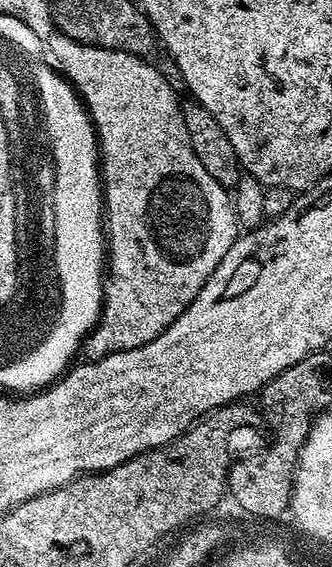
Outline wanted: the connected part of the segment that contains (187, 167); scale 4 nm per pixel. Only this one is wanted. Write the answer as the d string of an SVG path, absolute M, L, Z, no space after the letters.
M51 33L48 39L46 36L45 47L50 58L55 58L55 61L53 60L54 66L70 80L75 91L81 96L97 132L98 150L101 152L101 186L105 192L105 235L109 240L109 273L111 269L111 276L108 274L105 279L102 316L81 346L82 358L87 361L94 361L118 351L144 347L146 343L156 339L189 306L193 297L197 297L197 293L205 285L205 281L209 281L213 269L217 269L217 265L221 265L221 257L225 257L225 253L229 253L233 241L239 238L241 228L235 216L232 196L229 194L228 188L215 181L209 175L208 170L201 165L196 154L193 153L189 136L186 133L185 121L182 117L181 99L175 96L174 89L167 84L166 77L157 68L150 67L147 64L150 62L138 55L130 55L124 51L114 51L113 49L90 47L58 33Z

